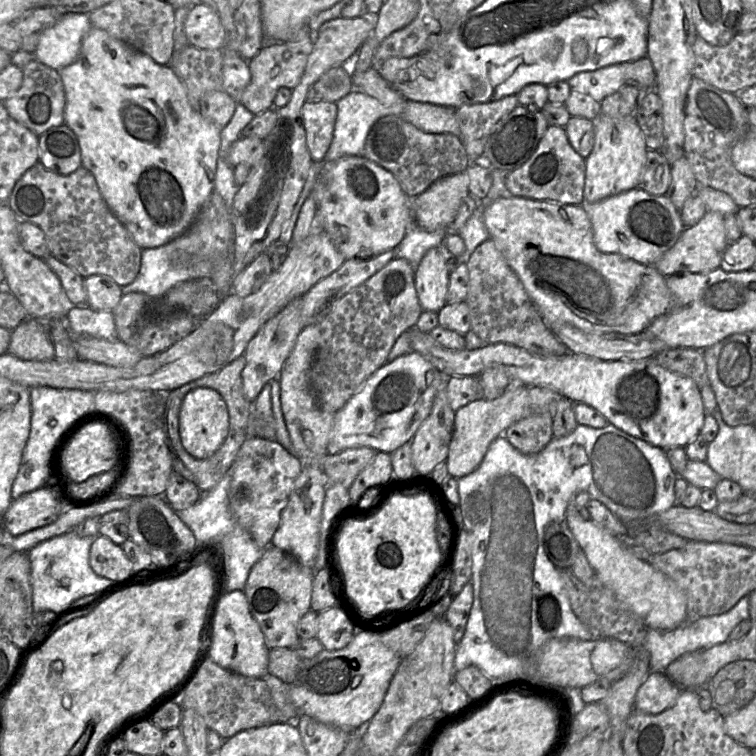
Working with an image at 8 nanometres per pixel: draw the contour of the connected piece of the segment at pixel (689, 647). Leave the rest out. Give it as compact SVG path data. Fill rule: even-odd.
M744 596L726 613L700 617L694 622L686 622L671 631L648 629L647 636L643 642L643 648L649 656L650 672L665 672L672 662L684 654L705 650L730 640L730 633L736 625L749 618L749 596Z

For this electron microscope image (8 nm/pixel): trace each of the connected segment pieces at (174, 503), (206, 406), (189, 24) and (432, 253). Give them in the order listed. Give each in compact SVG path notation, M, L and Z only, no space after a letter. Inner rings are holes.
M172 471L168 478L163 497L176 512L185 510L196 504L201 497L201 491L194 482Z
M198 387L184 397L179 412L179 435L185 450L196 459L210 457L223 443L229 428L226 403L214 389Z
M198 3L189 8L184 31L193 47L216 50L225 47L225 31L217 13L208 5Z
M429 249L414 272L414 284L423 310L438 313L447 303L449 270L440 250Z

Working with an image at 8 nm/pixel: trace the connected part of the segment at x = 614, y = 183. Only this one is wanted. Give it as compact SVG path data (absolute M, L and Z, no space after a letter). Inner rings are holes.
M599 113L591 121L594 123L595 142L591 153L585 159L585 203L595 203L638 187L648 150L636 118L613 118Z

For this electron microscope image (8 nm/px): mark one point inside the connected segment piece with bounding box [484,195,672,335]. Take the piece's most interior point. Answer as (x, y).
(549, 245)

